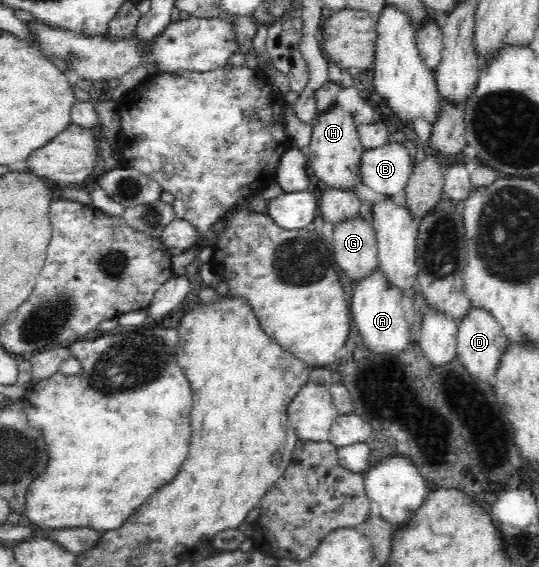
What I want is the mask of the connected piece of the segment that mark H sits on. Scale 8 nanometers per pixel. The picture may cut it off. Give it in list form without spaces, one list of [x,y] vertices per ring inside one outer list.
[[[335,101],[325,111],[318,111],[313,120],[314,123],[310,124],[311,139],[307,145],[308,162],[312,171],[328,188],[344,191],[351,189],[355,192],[355,185],[359,185],[359,166],[364,147],[360,142],[353,116]]]

